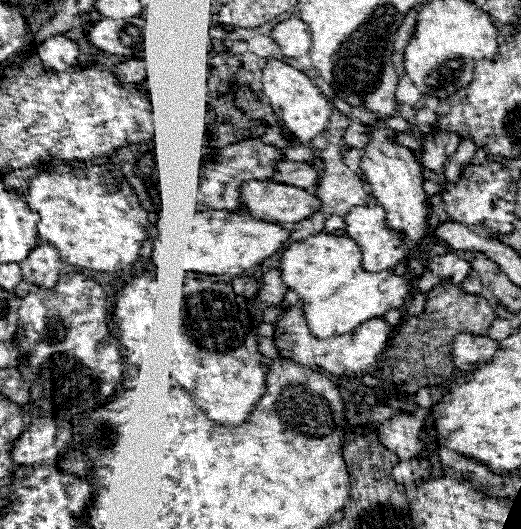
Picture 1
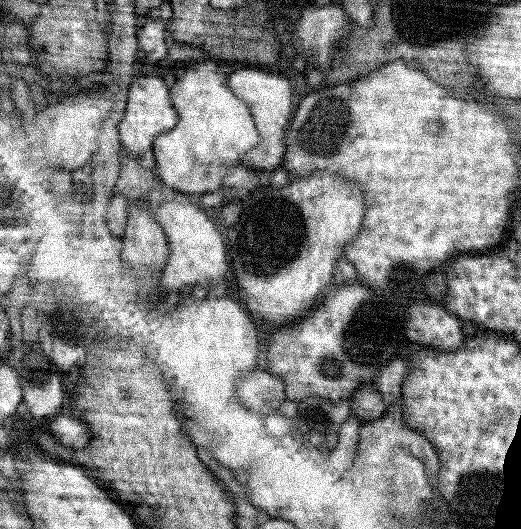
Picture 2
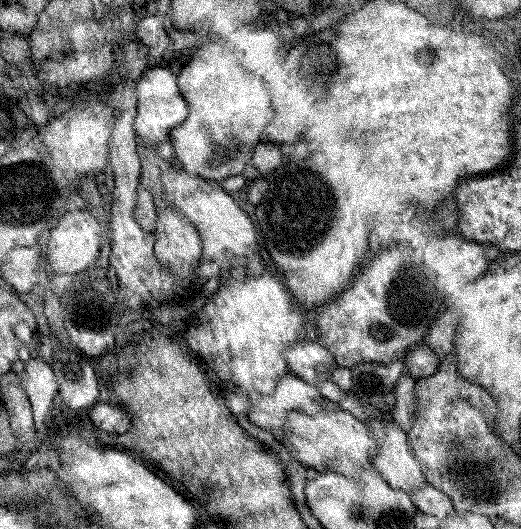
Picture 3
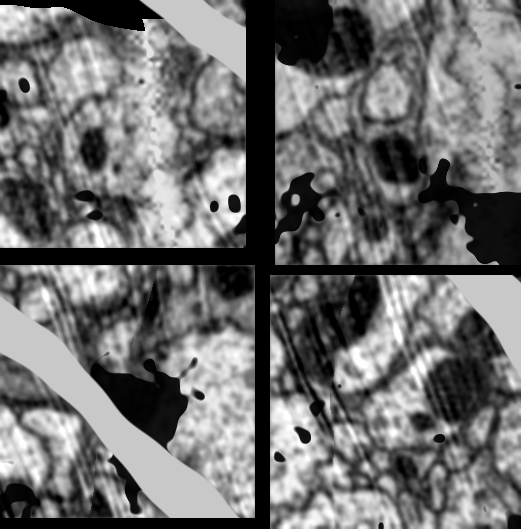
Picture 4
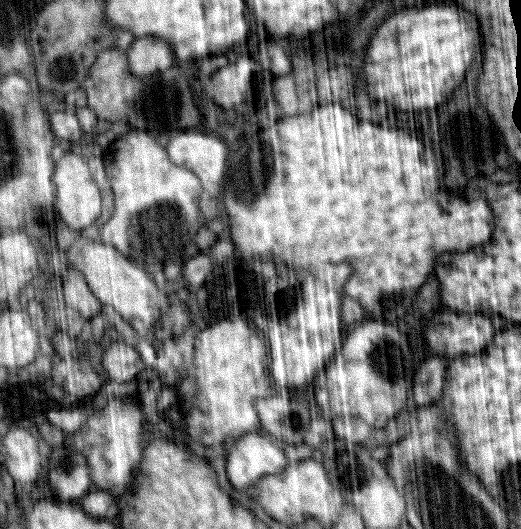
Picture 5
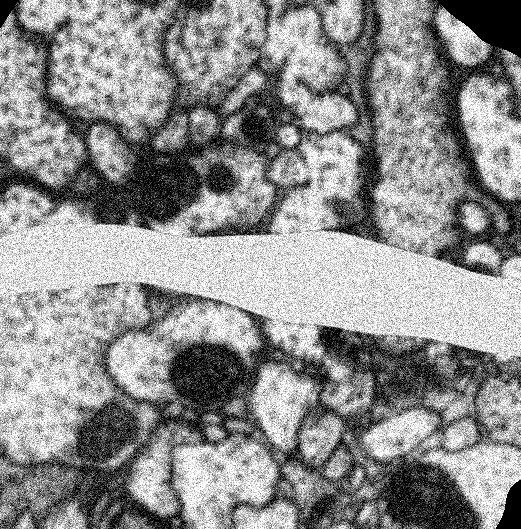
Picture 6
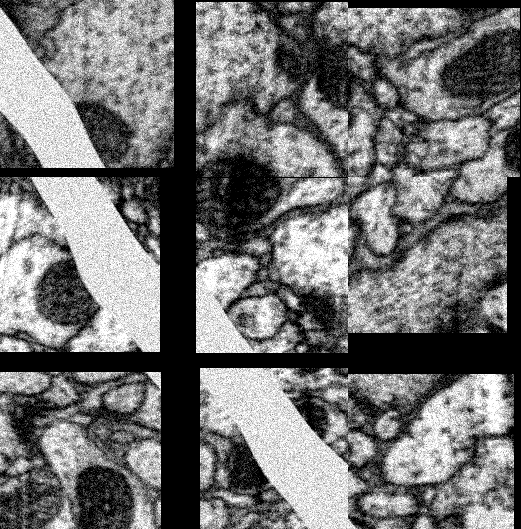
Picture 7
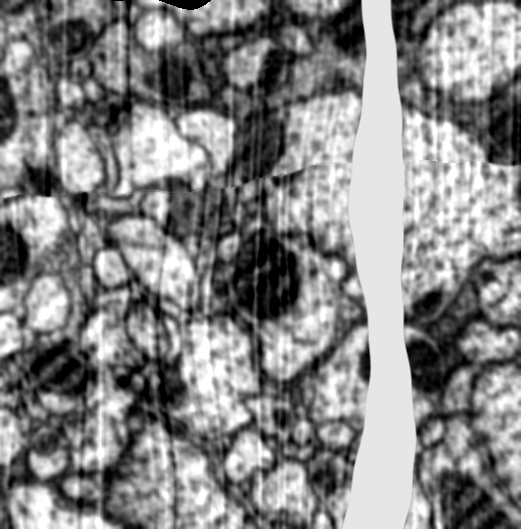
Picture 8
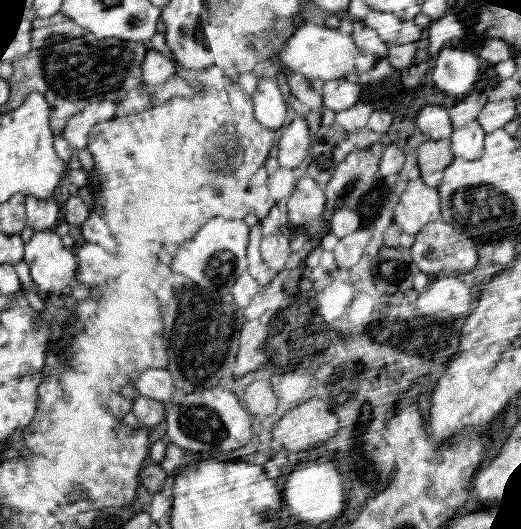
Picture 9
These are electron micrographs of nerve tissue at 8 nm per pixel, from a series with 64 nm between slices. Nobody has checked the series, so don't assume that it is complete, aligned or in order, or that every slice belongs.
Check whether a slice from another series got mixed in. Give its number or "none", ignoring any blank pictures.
9

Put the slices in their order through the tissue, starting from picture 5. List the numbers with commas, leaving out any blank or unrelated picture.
5, 8, 7, 4, 3, 2, 6, 1

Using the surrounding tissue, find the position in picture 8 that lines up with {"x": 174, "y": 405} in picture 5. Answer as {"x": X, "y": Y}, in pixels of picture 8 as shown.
{"x": 165, "y": 394}

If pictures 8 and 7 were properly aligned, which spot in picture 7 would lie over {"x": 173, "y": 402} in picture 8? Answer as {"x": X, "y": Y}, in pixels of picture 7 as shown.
{"x": 337, "y": 312}

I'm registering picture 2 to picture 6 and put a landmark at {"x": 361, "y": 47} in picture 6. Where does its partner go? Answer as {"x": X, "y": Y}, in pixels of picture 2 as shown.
{"x": 248, "y": 528}

